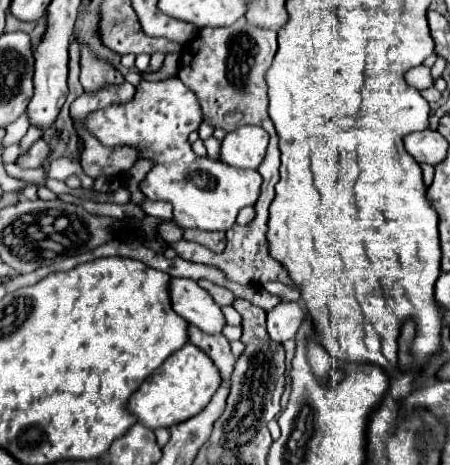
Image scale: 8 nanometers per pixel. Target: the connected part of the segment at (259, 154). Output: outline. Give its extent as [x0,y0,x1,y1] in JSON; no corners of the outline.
[220,125,268,169]

